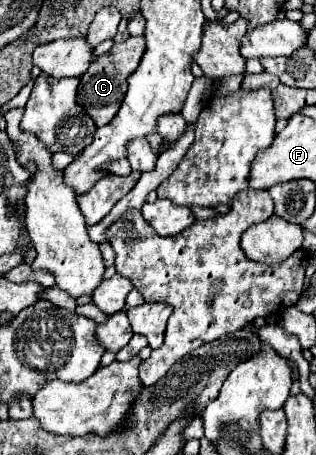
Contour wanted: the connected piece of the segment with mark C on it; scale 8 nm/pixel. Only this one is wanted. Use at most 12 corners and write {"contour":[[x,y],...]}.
{"contour":[[128,37],[96,57],[76,101],[100,127],[112,121],[126,79],[146,51]]}

